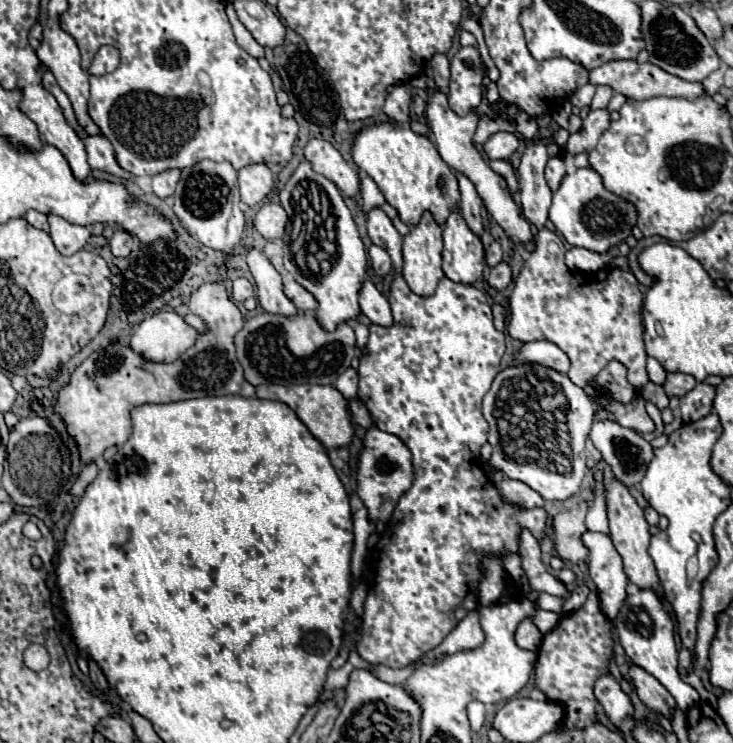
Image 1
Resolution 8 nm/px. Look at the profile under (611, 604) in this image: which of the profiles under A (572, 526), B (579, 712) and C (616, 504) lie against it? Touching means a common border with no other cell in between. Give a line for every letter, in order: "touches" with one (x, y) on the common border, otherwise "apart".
A: touches (584, 545)
B: touches (602, 609)
C: touches (620, 556)

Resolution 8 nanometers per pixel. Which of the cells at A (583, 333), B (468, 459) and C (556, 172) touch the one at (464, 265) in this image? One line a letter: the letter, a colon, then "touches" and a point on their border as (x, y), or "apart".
A: apart
B: touches (457, 282)
C: apart

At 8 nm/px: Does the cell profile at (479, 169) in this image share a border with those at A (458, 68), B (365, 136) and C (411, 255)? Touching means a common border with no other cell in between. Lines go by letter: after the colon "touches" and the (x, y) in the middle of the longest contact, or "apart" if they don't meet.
A: touches (455, 111)
B: touches (441, 156)
C: apart

